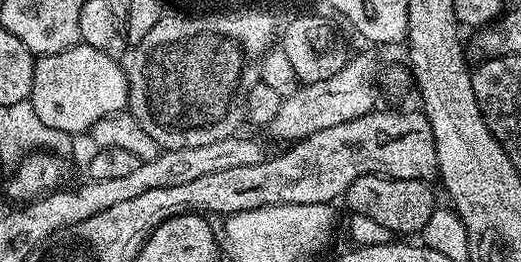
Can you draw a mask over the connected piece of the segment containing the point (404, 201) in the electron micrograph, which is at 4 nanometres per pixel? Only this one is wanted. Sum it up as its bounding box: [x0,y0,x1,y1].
[345,173,437,235]

